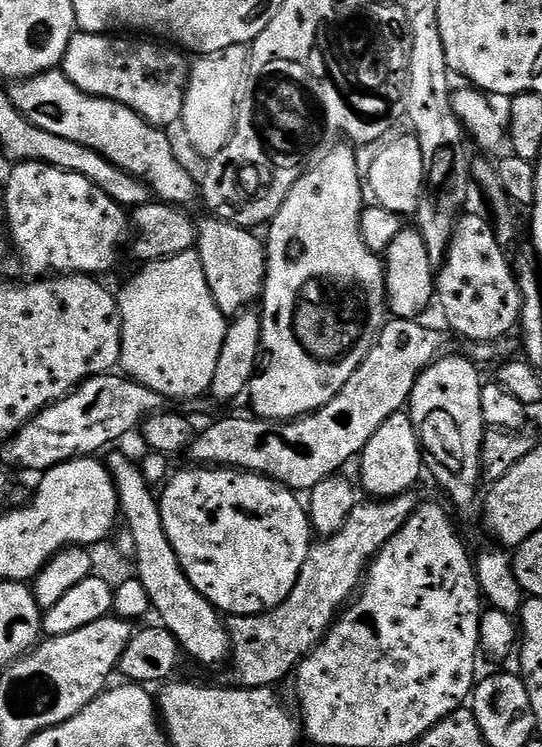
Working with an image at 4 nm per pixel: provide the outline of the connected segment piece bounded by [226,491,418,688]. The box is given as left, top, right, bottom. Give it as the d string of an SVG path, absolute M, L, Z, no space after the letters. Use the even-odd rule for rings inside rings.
M410 491L391 498L372 498L367 501L369 504L357 503L349 520L337 533L317 539L313 543L312 549L306 554L306 562L302 562L302 574L286 602L282 602L282 606L257 616L227 617L228 636L232 640L230 665L232 664L232 676L236 679L233 681L239 687L272 688L295 673L301 660L305 660L322 643L324 635L336 623L336 617L357 595L376 555L384 549L386 542L390 542L390 538L394 538L394 534L398 534L398 530L402 530L402 526L406 526L406 522L412 519L418 507L416 495L415 491Z

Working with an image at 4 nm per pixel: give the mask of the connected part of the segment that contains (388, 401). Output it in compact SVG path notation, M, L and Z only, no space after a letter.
M389 319L381 330L376 345L372 347L370 354L366 354L362 366L354 370L350 382L342 386L342 390L330 403L317 412L311 412L309 416L283 422L262 420L251 415L228 416L225 420L214 421L204 433L201 431L193 439L190 445L190 453L196 459L193 461L200 466L234 468L241 472L269 476L271 480L277 480L297 494L307 493L324 479L337 475L343 464L348 464L351 460L353 463L359 457L366 442L374 438L374 430L378 430L378 426L382 426L386 418L390 418L395 412L405 411L418 378L445 351L443 334L422 323L419 319Z

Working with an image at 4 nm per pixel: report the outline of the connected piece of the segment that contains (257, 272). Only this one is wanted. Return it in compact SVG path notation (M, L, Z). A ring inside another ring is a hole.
M207 219L199 221L195 251L218 310L222 310L224 317L232 318L251 309L252 303L263 297L264 276L268 272L266 244L261 237L259 240L255 236L255 231L239 228L225 220Z

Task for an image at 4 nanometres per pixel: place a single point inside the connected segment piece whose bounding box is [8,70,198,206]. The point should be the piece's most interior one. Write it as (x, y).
(50, 101)

